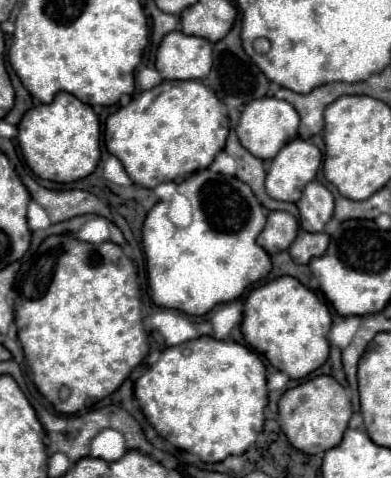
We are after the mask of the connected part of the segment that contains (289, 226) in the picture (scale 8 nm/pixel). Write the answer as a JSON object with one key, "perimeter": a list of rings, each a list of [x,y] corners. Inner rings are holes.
{"perimeter":[[[272,211],[268,215],[268,223],[262,229],[262,233],[258,235],[256,243],[272,255],[272,253],[288,249],[296,235],[298,235],[296,217],[286,211]]]}

